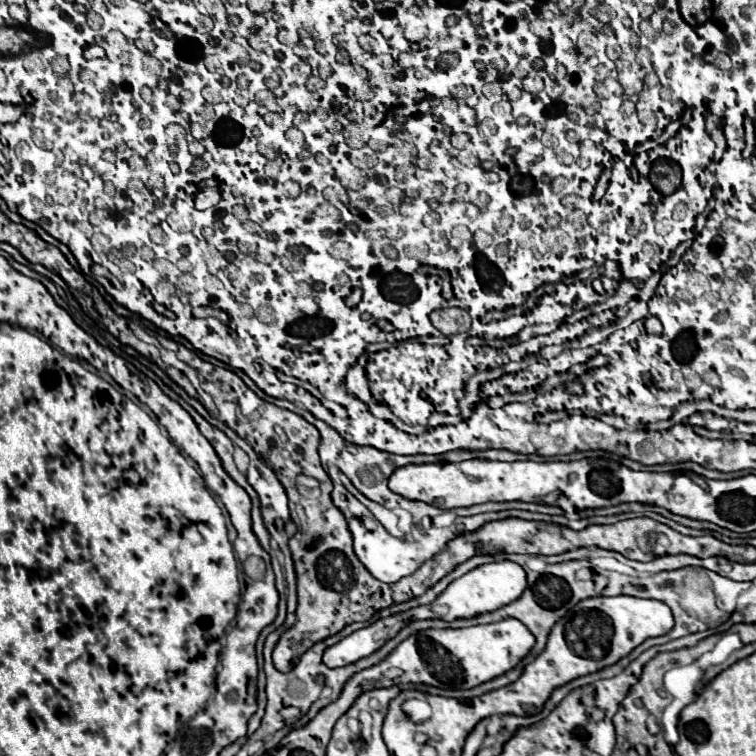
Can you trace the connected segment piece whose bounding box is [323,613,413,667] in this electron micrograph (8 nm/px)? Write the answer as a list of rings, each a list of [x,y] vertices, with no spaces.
[[[395,613],[389,617],[381,617],[369,627],[363,627],[343,637],[339,643],[325,649],[323,663],[327,667],[343,667],[343,665],[355,663],[361,657],[371,655],[373,651],[383,647],[385,641],[397,635],[397,631],[405,625],[405,619],[413,619],[413,617],[409,617],[407,613]]]

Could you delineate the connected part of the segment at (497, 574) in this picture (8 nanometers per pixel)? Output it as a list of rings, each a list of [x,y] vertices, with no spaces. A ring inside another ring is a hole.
[[[507,559],[495,561],[495,563],[479,565],[471,569],[469,573],[465,573],[463,577],[449,583],[449,587],[441,595],[437,595],[433,603],[429,603],[429,609],[433,611],[433,617],[443,619],[443,621],[453,621],[461,617],[467,619],[467,617],[475,617],[481,613],[495,611],[503,605],[509,605],[511,601],[521,597],[525,587],[527,587],[527,579],[525,579],[525,571],[521,565],[507,561]]]

